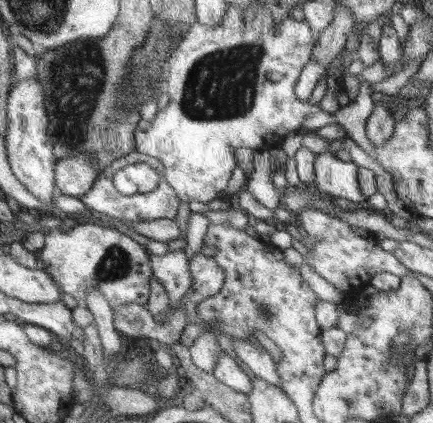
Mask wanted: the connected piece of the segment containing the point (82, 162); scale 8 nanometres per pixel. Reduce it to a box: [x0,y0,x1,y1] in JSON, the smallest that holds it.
[55,154,99,197]

